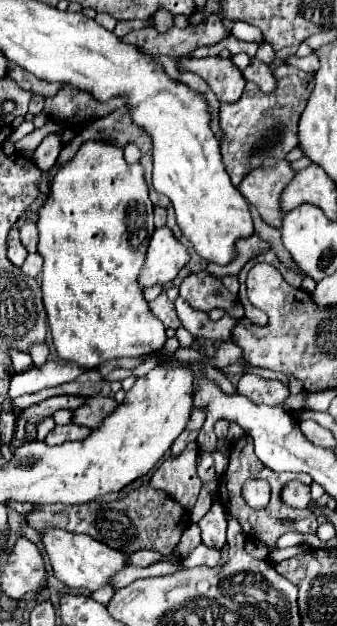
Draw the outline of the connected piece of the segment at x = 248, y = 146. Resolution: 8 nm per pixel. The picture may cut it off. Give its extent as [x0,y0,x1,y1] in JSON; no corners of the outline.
[220,66,314,186]

